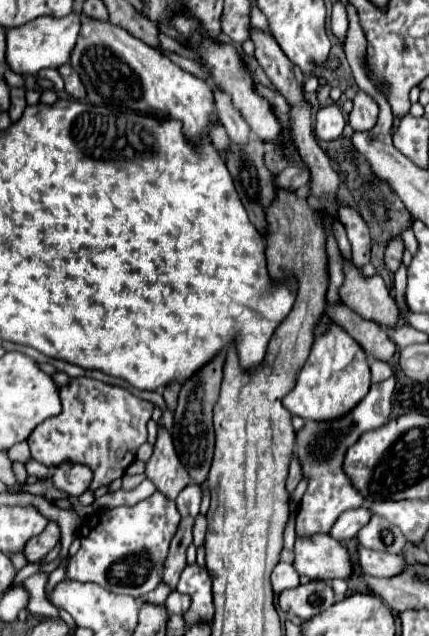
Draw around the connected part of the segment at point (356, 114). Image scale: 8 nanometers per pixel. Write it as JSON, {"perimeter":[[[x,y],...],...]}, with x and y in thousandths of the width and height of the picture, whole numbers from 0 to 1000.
{"perimeter":[[[837,145],[823,157],[823,173],[814,179],[814,198],[828,208],[860,208],[879,195],[879,164],[851,145]]]}

